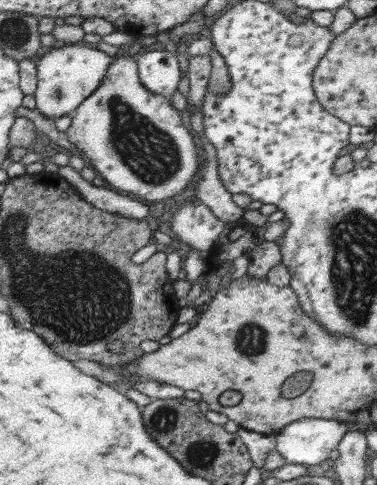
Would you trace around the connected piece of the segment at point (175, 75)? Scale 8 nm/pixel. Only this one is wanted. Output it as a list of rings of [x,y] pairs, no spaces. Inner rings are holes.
[[[153,50],[138,58],[142,84],[155,95],[173,98],[182,82],[179,58],[164,50]]]

